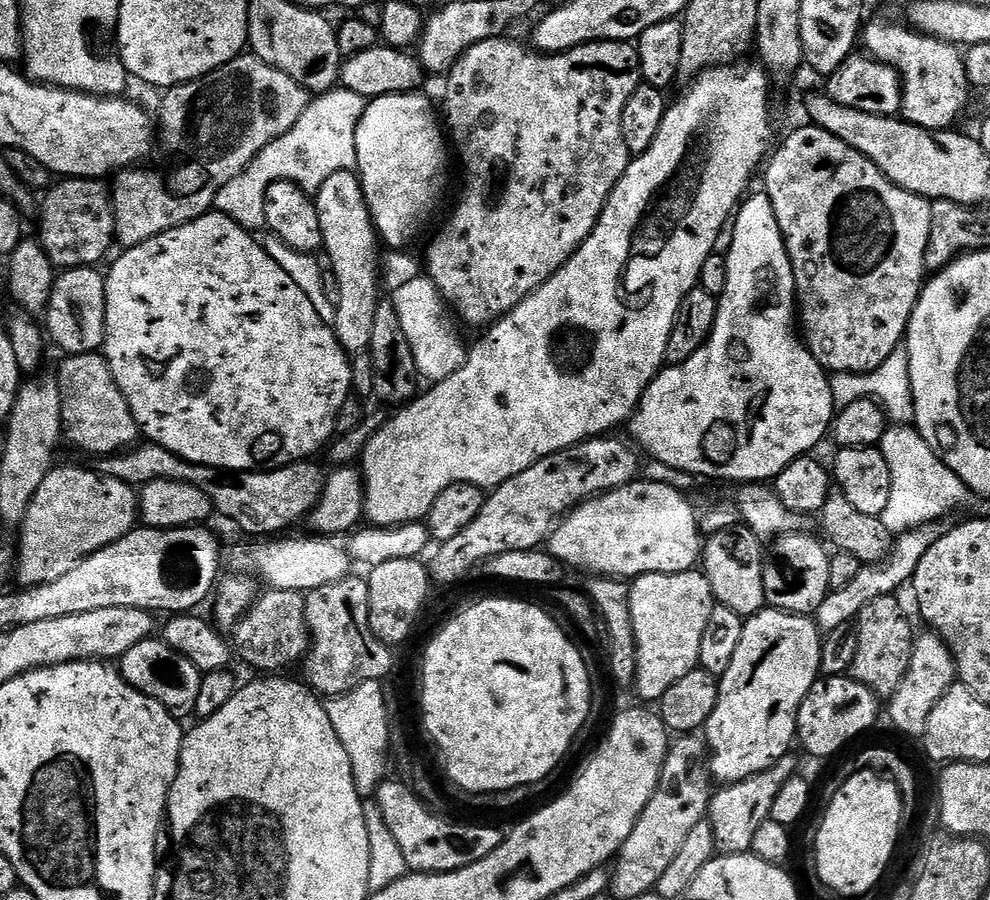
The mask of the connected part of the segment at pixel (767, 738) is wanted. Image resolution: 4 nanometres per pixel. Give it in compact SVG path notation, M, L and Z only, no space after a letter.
M765 606L757 616L744 621L742 642L730 662L730 670L719 677L720 697L714 714L710 714L706 725L706 743L709 750L708 771L713 781L727 786L737 784L751 776L770 770L781 758L793 751L796 739L798 710L810 694L810 686L821 675L820 645L822 633L812 616L795 616L779 612L777 608Z

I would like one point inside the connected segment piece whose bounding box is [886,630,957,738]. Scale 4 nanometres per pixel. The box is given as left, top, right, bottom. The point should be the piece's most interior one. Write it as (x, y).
(931, 671)

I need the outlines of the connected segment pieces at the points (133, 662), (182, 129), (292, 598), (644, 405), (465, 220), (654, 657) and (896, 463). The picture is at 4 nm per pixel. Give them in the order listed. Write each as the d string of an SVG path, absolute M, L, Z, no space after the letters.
M149 638L138 642L138 646L130 646L130 650L119 657L118 667L124 681L134 686L134 690L146 694L146 698L162 702L162 706L166 706L172 716L185 718L184 716L191 717L195 713L198 689L202 686L202 673L198 666L194 666L194 662L190 662L190 658L178 654L178 650L170 647L163 638Z
M251 54L234 57L229 64L222 65L209 76L191 80L189 84L179 84L167 89L160 100L160 120L158 116L158 144L165 148L176 161L168 168L168 173L151 172L148 166L133 166L117 175L110 184L112 209L116 219L115 241L125 250L138 246L166 230L174 230L186 222L194 222L199 216L213 211L218 190L226 182L238 178L250 162L274 138L282 138L298 118L308 109L310 94L290 74L282 74L274 66L262 62Z
M268 590L257 595L252 609L240 620L234 629L234 652L260 674L280 674L283 668L292 668L308 655L310 633L306 622L304 596L290 590Z
M757 190L756 193L753 191L751 195L747 197L737 207L734 213L734 219L730 224L730 232L732 228L732 241L728 244L728 249L726 249L726 255L728 261L726 262L726 290L724 291L723 296L719 297L717 306L716 306L716 321L712 327L712 333L708 335L708 341L700 347L700 349L695 352L690 359L684 364L674 364L668 367L665 367L658 375L652 379L650 386L642 394L640 399L640 405L636 407L636 411L633 412L631 420L628 421L626 428L627 431L632 431L631 439L634 441L635 447L639 449L645 457L657 460L658 462L666 462L666 466L673 473L676 472L685 472L688 476L705 476L708 480L740 480L739 482L772 482L775 481L776 475L779 474L782 470L786 470L786 466L790 466L790 462L794 462L800 456L807 456L816 448L820 443L823 442L824 436L829 435L830 429L832 427L833 419L838 411L834 406L834 394L832 393L832 381L830 379L829 373L824 371L824 368L819 364L811 354L808 353L807 347L803 343L798 342L798 336L792 333L792 320L794 324L794 305L796 304L796 283L794 282L794 270L792 269L792 263L788 257L788 247L784 241L784 235L782 230L778 226L778 218L774 218L774 206L770 206L770 198L768 197L767 192L763 190Z
M501 38L498 40L487 40L486 42L478 42L478 46L470 46L470 50L466 50L466 54L462 54L462 58L452 67L452 71L447 73L448 89L444 92L444 112L442 108L442 120L446 125L447 135L450 137L450 144L456 147L456 152L460 155L460 164L464 167L464 189L460 192L460 201L456 204L456 209L452 212L452 217L444 224L444 229L437 234L432 240L432 245L428 248L428 268L426 275L432 279L434 286L439 290L441 297L465 320L468 324L484 324L483 326L491 326L497 320L501 320L503 316L507 316L509 312L520 305L532 292L540 289L544 283L549 280L559 268L566 263L575 252L584 245L586 238L593 230L596 229L596 223L600 221L602 210L606 206L606 202L610 198L610 194L614 190L614 186L622 178L622 174L628 168L630 163L630 153L626 142L622 138L622 110L626 110L626 102L630 102L630 94L634 94L634 90L642 83L640 78L640 59L638 58L638 50L635 43L627 40L595 40L593 44L583 44L577 48L571 48L569 52L557 52L555 54L541 54L531 47L523 48L520 44L515 44L509 38Z
M703 571L662 574L648 572L631 581L630 614L636 639L634 692L644 700L658 702L674 682L686 678L700 663L702 633L710 622L714 597Z
M889 427L884 437L880 439L878 447L880 453L886 458L886 466L890 466L890 503L879 517L889 534L909 532L911 528L917 528L923 524L943 521L945 519L943 516L950 515L955 508L966 507L971 500L974 500L972 489L964 485L962 478L958 478L958 474L954 474L950 466L946 466L946 462L941 460L939 454L924 441L915 427Z

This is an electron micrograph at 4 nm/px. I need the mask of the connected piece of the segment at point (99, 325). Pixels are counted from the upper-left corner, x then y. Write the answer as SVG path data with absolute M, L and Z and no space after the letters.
M95 267L69 268L57 275L46 309L46 332L51 343L53 340L61 348L61 353L77 356L103 349L106 334L106 286L105 277L101 273L99 276L96 271Z

